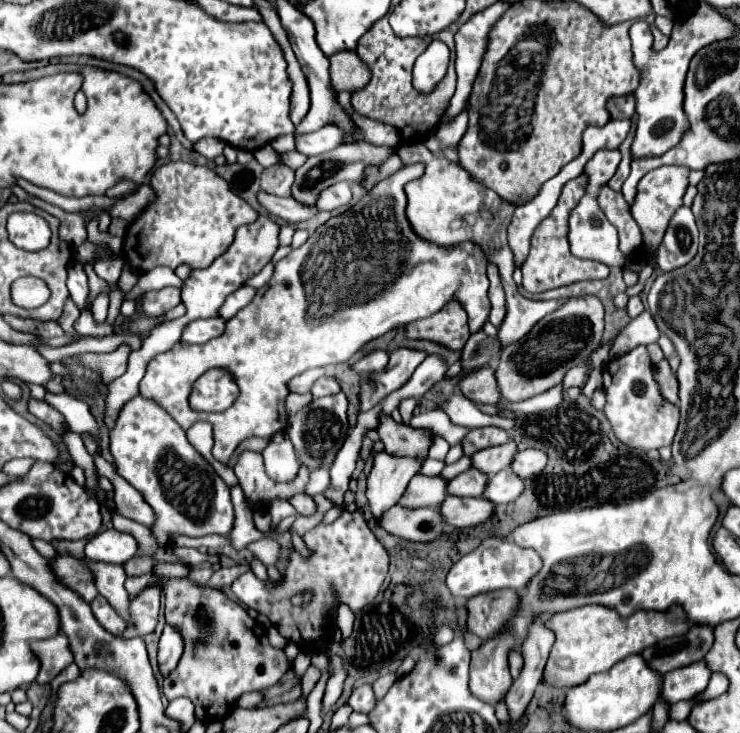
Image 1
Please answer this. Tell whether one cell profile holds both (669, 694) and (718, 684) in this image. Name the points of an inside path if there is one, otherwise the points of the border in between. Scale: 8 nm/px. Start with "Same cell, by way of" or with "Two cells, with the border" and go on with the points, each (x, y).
Two cells, with the border (695, 698), (696, 695), (700, 695), (700, 693), (703, 693), (708, 688), (708, 683), (710, 682), (710, 677), (712, 677), (713, 672)

